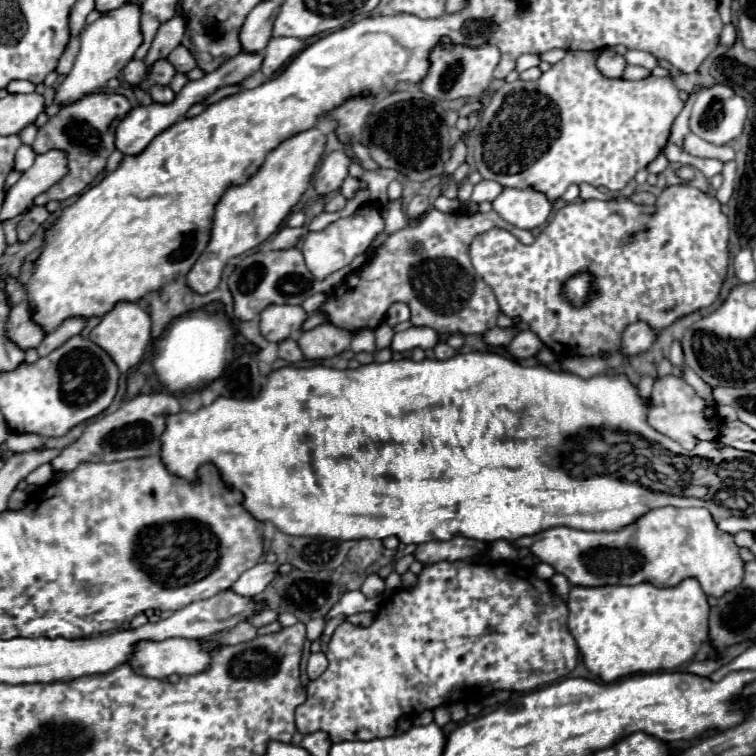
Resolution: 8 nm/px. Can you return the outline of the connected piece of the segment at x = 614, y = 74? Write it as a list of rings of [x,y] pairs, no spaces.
[[[604,51],[598,61],[596,61],[596,67],[598,71],[608,77],[608,79],[618,79],[622,77],[622,71],[626,67],[626,61],[622,55],[616,55],[616,53],[610,53],[610,51]]]

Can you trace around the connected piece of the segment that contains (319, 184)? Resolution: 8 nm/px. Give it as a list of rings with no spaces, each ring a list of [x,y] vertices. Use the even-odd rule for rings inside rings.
[[[334,151],[330,153],[320,169],[314,175],[314,189],[320,197],[326,197],[334,191],[340,189],[342,181],[348,177],[348,165],[352,163],[352,159],[344,153],[344,151]]]

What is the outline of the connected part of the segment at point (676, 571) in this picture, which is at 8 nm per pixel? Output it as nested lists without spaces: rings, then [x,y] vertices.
[[[660,507],[644,513],[640,519],[630,523],[620,531],[580,531],[570,527],[554,527],[542,533],[522,537],[514,541],[516,547],[528,547],[540,561],[554,567],[556,573],[564,575],[574,587],[604,587],[604,585],[640,585],[652,583],[660,589],[676,587],[684,579],[698,579],[706,595],[720,599],[720,595],[732,591],[744,579],[744,561],[740,557],[740,547],[734,543],[730,533],[720,531],[708,509],[678,509],[678,507]]]

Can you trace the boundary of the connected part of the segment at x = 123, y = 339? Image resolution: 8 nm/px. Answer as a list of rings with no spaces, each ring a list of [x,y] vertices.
[[[118,303],[112,311],[108,311],[102,321],[90,331],[90,341],[108,351],[112,361],[118,365],[120,373],[126,373],[130,367],[138,365],[146,353],[146,347],[152,339],[150,335],[150,315],[136,303]]]

